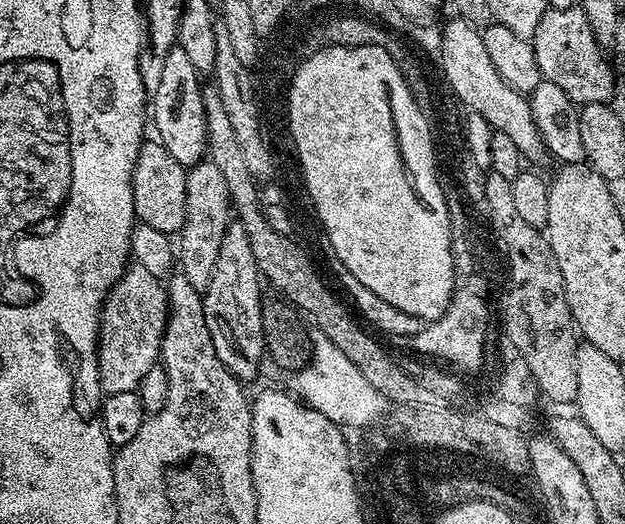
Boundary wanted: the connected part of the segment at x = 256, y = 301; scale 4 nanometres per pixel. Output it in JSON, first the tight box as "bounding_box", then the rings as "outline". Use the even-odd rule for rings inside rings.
{"bounding_box":[202,221,265,384],"outline":[[[237,221],[228,226],[217,252],[217,264],[213,264],[213,276],[209,288],[202,291],[205,308],[205,324],[209,324],[209,336],[213,336],[213,348],[217,360],[229,368],[229,372],[244,384],[250,384],[259,374],[259,361],[265,355],[263,332],[263,290],[259,287],[261,275],[253,258],[249,236]]]}

